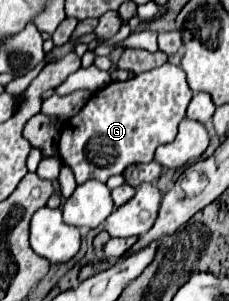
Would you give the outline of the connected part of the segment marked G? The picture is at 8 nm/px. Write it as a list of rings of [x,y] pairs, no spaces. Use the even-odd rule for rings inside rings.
[[[169,62],[139,76],[133,76],[127,82],[111,82],[109,86],[97,90],[77,116],[73,116],[63,124],[59,140],[59,156],[73,170],[77,184],[83,184],[85,180],[91,178],[107,182],[107,178],[123,174],[125,168],[131,164],[151,162],[159,144],[173,142],[177,136],[177,126],[185,118],[185,110],[191,98],[193,92],[185,80],[185,72]]]

